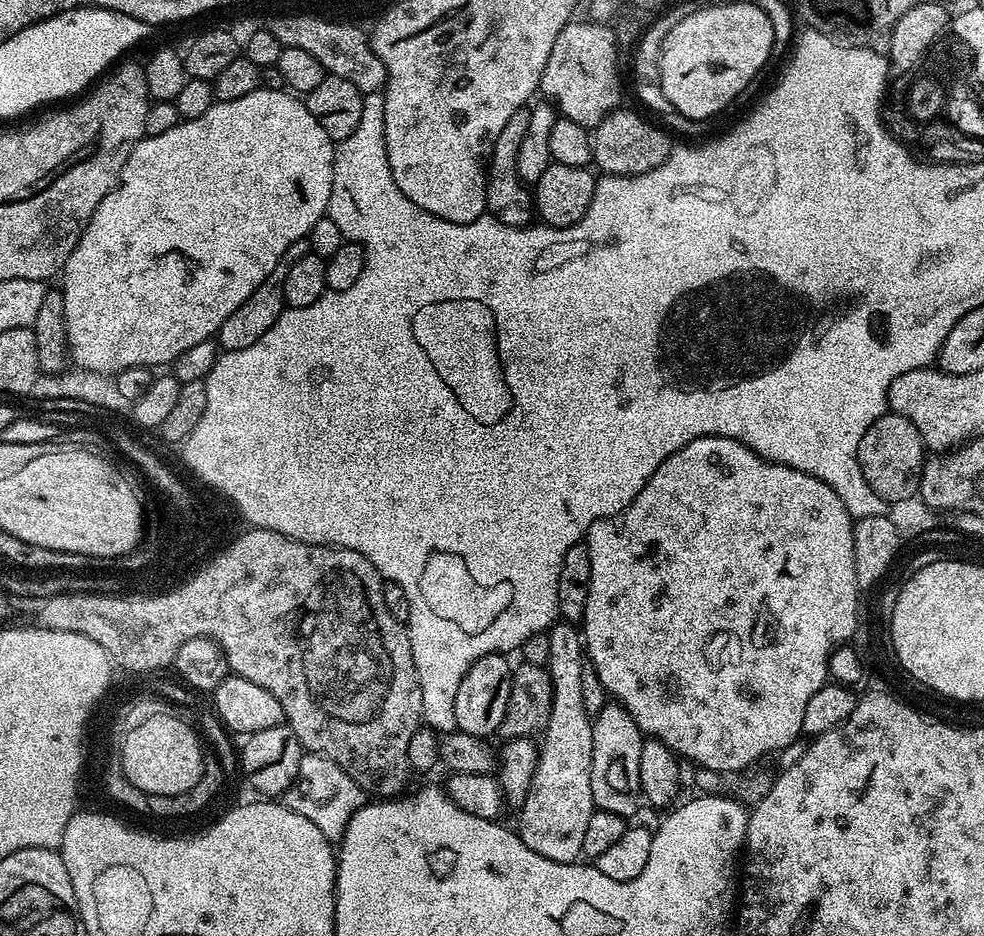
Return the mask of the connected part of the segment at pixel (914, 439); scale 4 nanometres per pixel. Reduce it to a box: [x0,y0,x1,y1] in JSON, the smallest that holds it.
[858,410,925,505]

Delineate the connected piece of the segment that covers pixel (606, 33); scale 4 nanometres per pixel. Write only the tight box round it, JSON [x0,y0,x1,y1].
[539,19,620,130]

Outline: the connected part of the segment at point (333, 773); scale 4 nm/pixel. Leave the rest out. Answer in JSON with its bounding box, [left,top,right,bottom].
[282,754,366,842]

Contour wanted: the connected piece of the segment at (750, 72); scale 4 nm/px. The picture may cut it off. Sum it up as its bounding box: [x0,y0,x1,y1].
[660,2,773,120]

